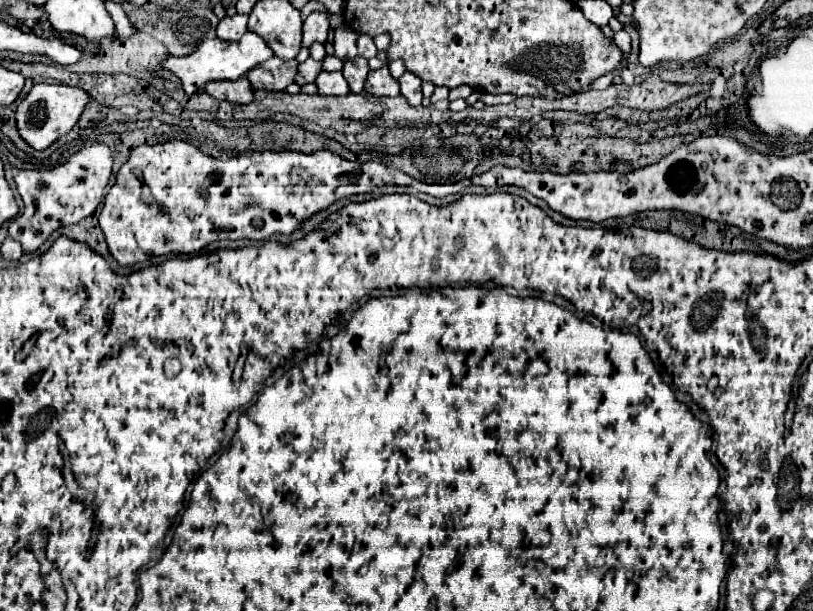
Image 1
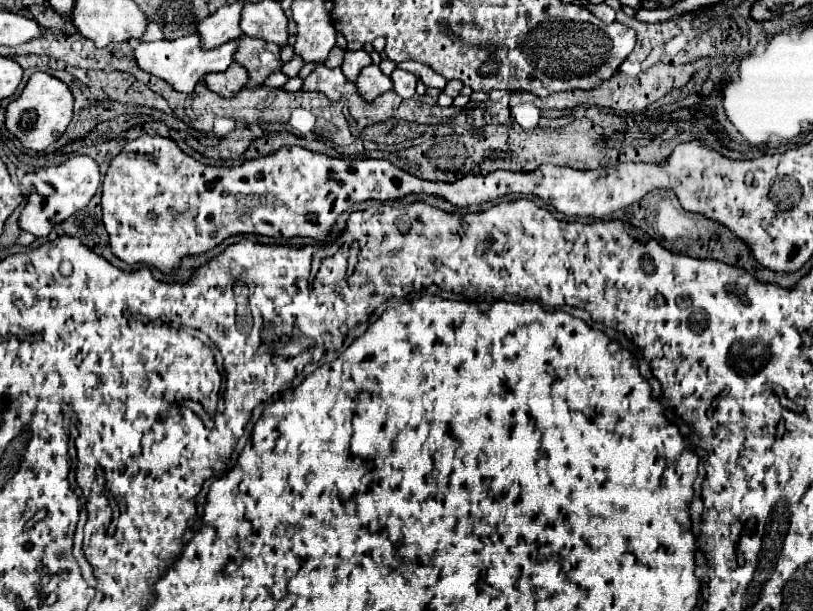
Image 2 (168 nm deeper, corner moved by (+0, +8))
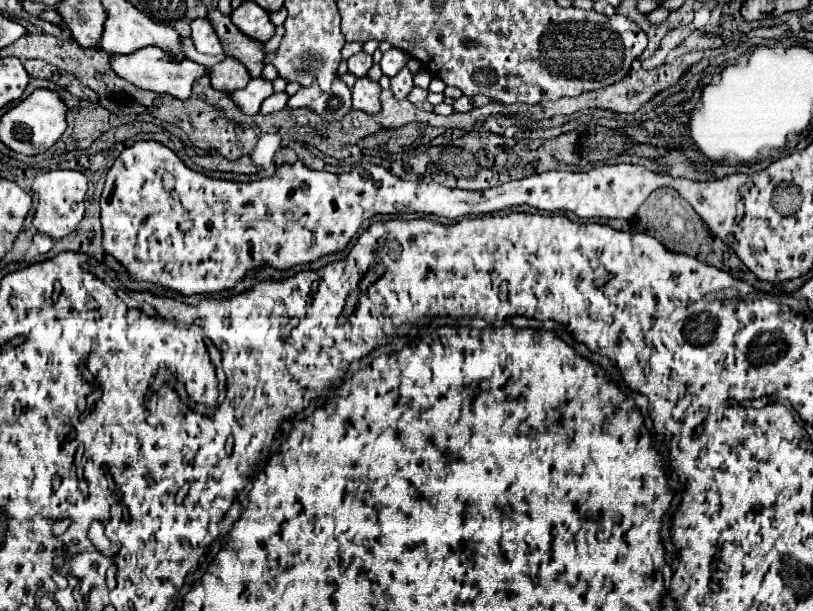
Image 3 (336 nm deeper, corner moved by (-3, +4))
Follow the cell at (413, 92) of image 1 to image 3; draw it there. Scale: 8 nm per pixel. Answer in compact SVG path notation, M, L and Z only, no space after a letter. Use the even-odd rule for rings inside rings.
M404 66L394 78L390 78L390 88L392 88L392 92L394 92L394 96L398 100L404 100L410 94L410 90L414 88L414 84L412 84L412 72Z

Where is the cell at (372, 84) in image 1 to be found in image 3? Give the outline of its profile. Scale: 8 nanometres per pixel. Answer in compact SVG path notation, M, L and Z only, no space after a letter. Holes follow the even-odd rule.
M358 78L352 88L352 110L362 110L366 114L380 112L380 84L370 78Z

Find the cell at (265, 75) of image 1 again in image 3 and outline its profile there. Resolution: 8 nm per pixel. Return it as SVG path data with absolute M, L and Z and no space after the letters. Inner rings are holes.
M218 8L208 12L208 22L212 24L212 28L216 30L224 52L230 54L232 58L238 58L250 72L252 78L260 78L262 74L262 60L264 60L264 50L260 42L252 42L252 38L240 34L240 30L236 30L236 26L232 26L230 16L222 14Z

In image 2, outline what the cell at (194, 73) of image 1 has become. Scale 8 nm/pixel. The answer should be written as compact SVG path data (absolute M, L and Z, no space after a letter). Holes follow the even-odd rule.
M191 34L191 36L183 36L177 40L159 40L159 42L141 42L135 46L135 60L139 64L141 70L163 78L165 82L169 82L177 92L193 92L195 84L211 72L223 72L227 70L233 62L235 62L235 52L239 48L239 38L225 42L217 48L203 48L201 44L201 36L199 34Z

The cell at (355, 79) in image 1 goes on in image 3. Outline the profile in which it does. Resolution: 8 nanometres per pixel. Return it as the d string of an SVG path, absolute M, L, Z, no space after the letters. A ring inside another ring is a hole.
M358 52L358 54L354 54L350 60L348 60L348 70L354 74L354 76L358 76L358 78L362 78L362 76L366 76L366 72L372 68L372 56L370 54L366 54L366 52Z

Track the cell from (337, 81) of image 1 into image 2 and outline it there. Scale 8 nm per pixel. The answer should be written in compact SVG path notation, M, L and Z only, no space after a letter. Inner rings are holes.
M319 64L303 82L303 90L311 92L323 92L331 100L341 98L341 86L347 82L341 68L327 68L325 64Z

